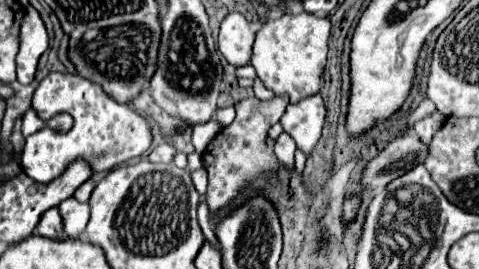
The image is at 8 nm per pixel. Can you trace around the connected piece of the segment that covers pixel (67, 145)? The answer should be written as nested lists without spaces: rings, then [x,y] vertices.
[[[48,73],[34,91],[32,107],[42,119],[50,119],[58,113],[68,113],[74,119],[68,133],[60,135],[54,129],[42,129],[36,135],[30,135],[30,145],[24,145],[20,165],[38,183],[54,181],[76,159],[86,161],[92,167],[92,173],[100,173],[118,163],[140,157],[152,145],[150,123],[136,113],[130,103],[118,103],[106,95],[100,85],[92,81],[88,83],[88,79],[84,81],[78,73]]]

